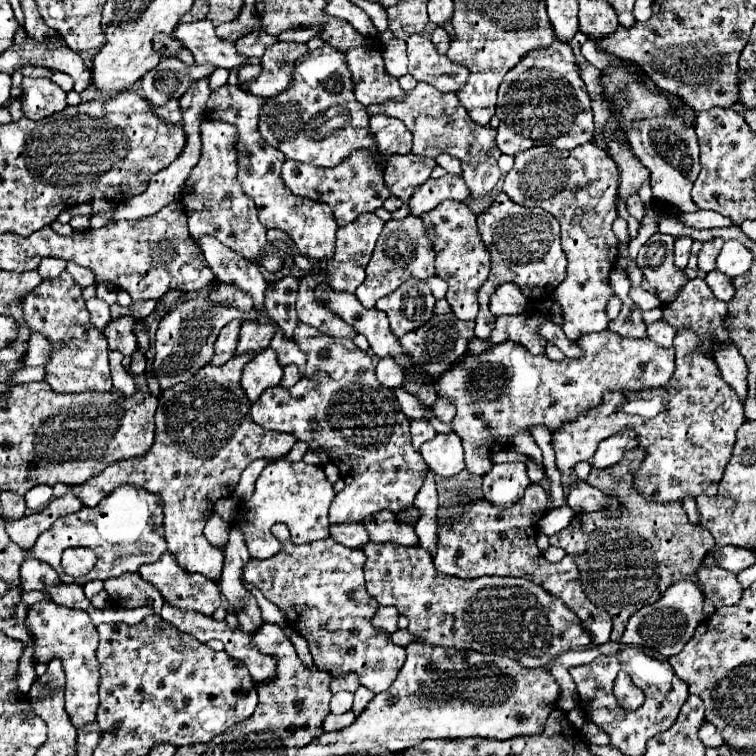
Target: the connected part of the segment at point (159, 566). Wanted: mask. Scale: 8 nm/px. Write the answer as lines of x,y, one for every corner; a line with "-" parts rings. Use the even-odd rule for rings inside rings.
165,552
153,564
143,564
143,568
139,568
139,576
143,576
143,580
151,582
161,592
163,600
175,608
199,610
205,616
211,616
221,606
221,592
219,592
217,584
213,580
207,580
205,576
183,572
183,568
179,568
179,564
175,564
175,558
169,552

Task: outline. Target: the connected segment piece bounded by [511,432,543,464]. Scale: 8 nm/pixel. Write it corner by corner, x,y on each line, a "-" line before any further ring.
519,432
519,436
515,436
515,440
511,440
511,450
519,450
521,454
531,456
537,464
543,462
543,458
541,458
541,448
535,444
531,432

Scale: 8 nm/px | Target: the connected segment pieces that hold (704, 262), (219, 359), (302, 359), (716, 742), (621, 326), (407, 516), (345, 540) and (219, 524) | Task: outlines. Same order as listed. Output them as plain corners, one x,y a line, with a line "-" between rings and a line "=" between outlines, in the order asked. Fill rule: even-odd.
721,238
703,242
701,252
697,254
697,258
699,258
699,270
703,270
703,272
715,270
715,256
719,254
719,248
721,248
721,246
723,246
723,240
721,240
=
233,320
221,330
221,334
215,342
215,356
213,356
213,362
211,362
213,366
221,366
235,356
235,348
237,348
237,342
239,342
239,328
241,328
241,322
=
277,330
275,338
272,338
270,342
270,347
275,350
279,363
282,366
295,364
299,366
301,377
305,376
306,355
291,340
285,340
281,330
=
705,722
705,724
701,726
699,738
701,738
701,742
703,742
705,746
709,746
709,748
719,748
719,746
725,744
721,732
719,732
713,724
709,724
709,722
=
621,292
617,296
623,300
623,308
621,314
609,322
609,330
623,338
645,338
647,332
645,332
641,308
633,300
629,300
627,292
=
409,506
403,512
397,512
395,520
399,520
399,524
411,524
411,526
415,526
415,522
419,520
419,512
417,512
415,506
=
361,522
333,524
331,526
331,538
343,546
349,546
349,548
363,548
369,542
369,536
367,536
=
213,512
205,524
205,536
211,544
223,548
227,544
227,536
229,536
229,524
223,522
219,514

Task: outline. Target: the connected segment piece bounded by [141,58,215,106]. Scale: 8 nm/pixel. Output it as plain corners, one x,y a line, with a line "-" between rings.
163,58
157,68
143,76
141,88
153,106
163,106
173,98
179,100
191,86
191,80
207,78
213,70
215,66
211,64
187,66
177,58

